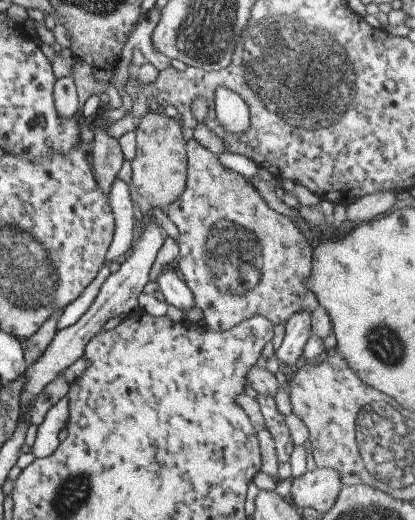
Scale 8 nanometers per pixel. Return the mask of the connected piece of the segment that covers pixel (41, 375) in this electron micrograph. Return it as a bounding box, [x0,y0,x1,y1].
[20,219,167,415]

